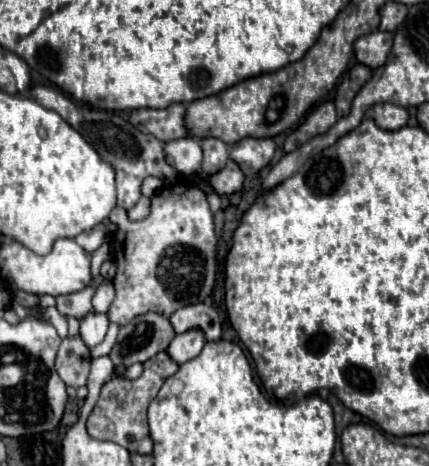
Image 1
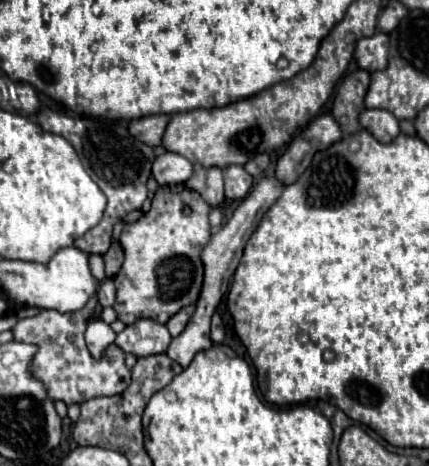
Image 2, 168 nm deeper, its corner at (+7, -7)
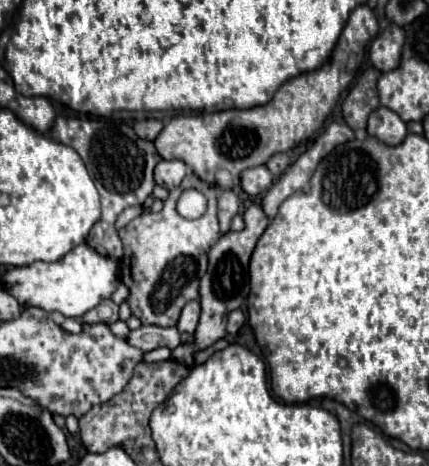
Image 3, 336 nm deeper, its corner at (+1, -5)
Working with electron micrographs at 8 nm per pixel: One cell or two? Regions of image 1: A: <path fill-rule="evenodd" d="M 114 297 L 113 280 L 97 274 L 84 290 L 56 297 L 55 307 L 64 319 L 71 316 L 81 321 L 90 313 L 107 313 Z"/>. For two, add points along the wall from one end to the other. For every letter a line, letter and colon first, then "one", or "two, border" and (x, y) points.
A: two, border (105, 280), (91, 297), (91, 304), (95, 312)

